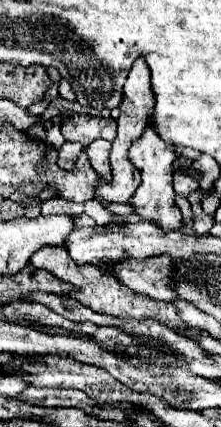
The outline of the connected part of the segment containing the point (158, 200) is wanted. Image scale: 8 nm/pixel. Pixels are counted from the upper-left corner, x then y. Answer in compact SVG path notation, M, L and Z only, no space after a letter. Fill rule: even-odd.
M148 125L144 129L142 137L138 141L134 141L128 155L130 155L130 161L134 163L134 167L142 175L142 183L132 197L132 205L136 207L136 213L142 215L144 219L152 219L164 231L178 229L182 225L182 215L176 205L176 195L174 195L174 187L172 187L172 179L174 179L172 163L176 159L174 145L168 145L166 141L162 141L162 137L158 137L158 131L152 125Z

